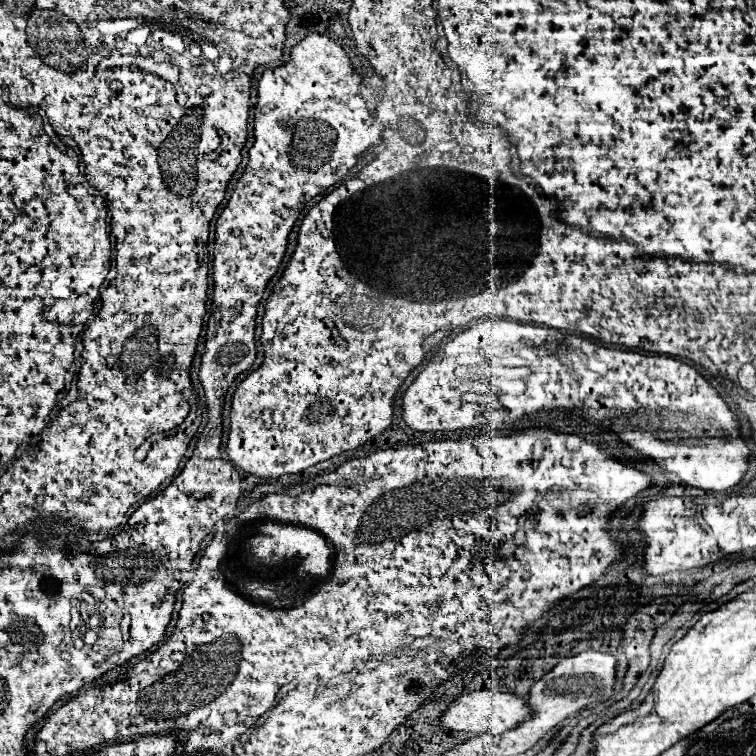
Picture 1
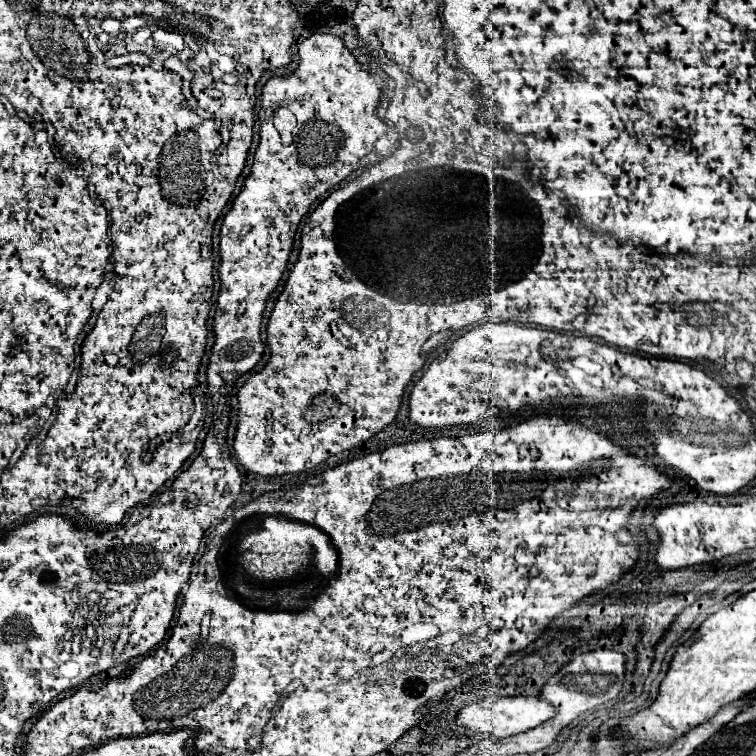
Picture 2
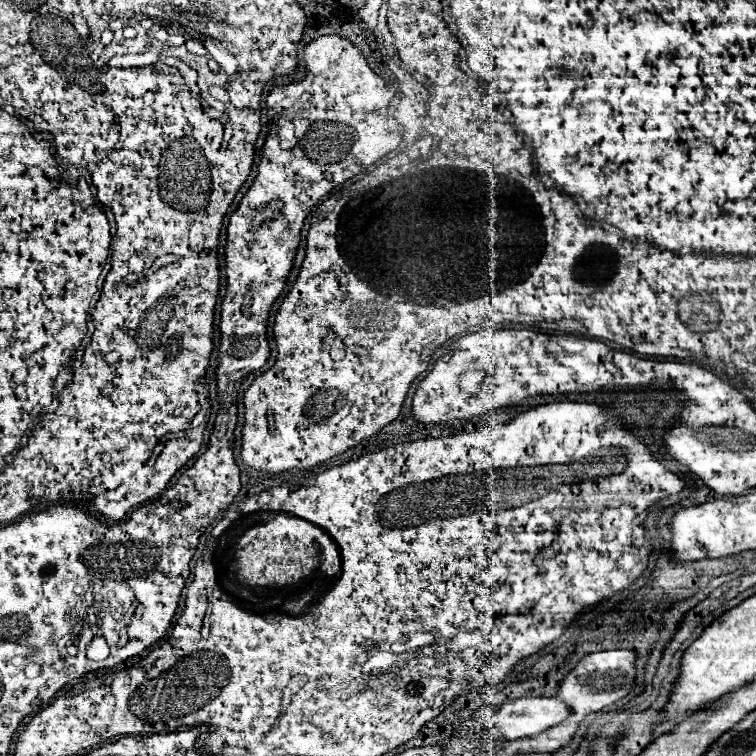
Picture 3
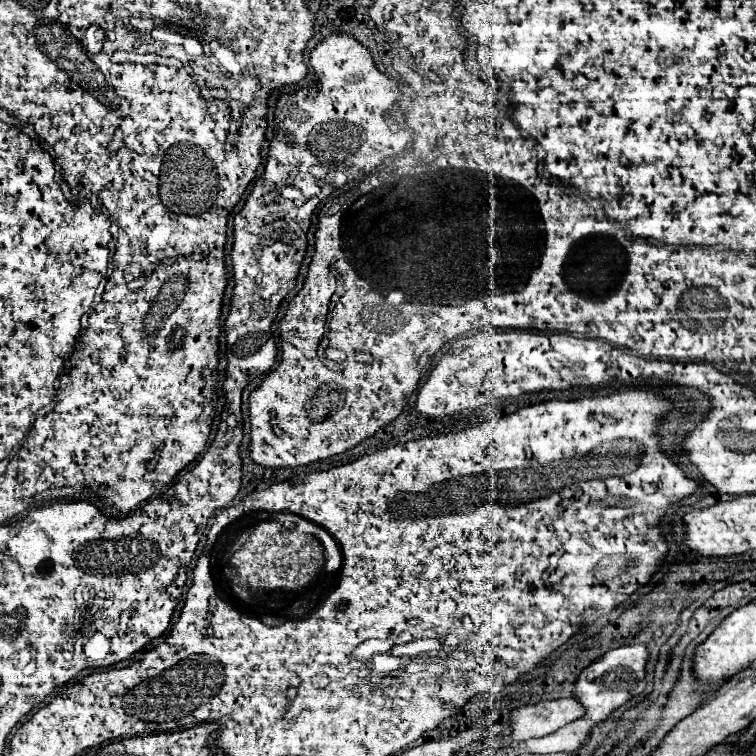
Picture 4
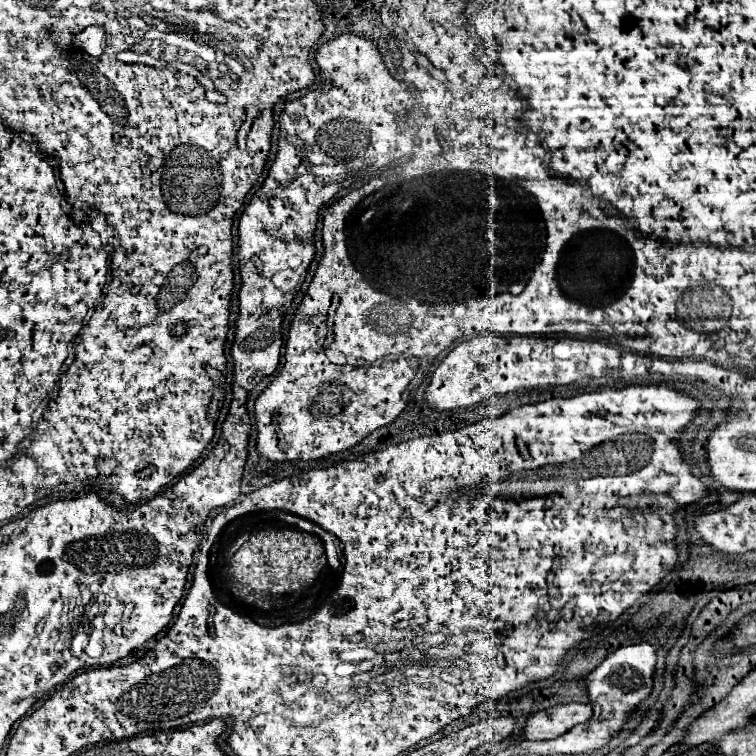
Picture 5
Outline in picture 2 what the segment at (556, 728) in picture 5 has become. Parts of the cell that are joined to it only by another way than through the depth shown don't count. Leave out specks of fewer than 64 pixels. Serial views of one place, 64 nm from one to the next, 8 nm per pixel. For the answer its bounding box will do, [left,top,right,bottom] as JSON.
[456,696,556,738]

